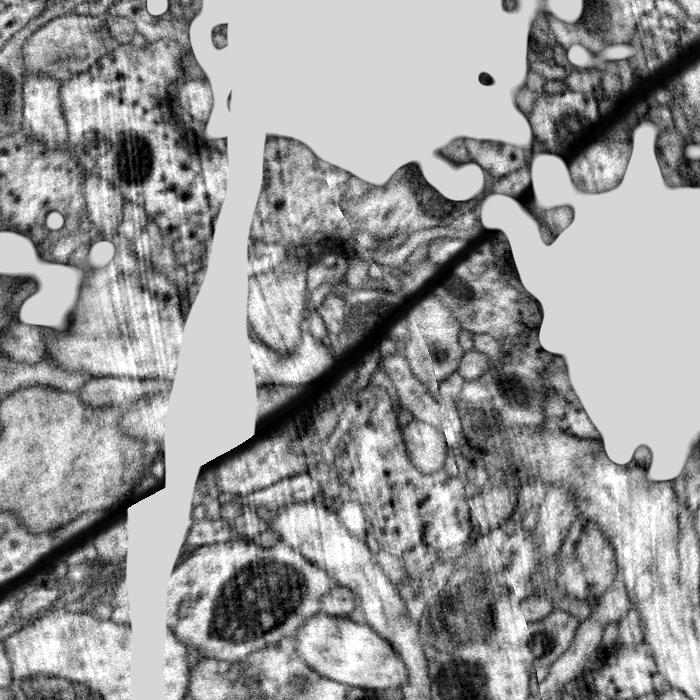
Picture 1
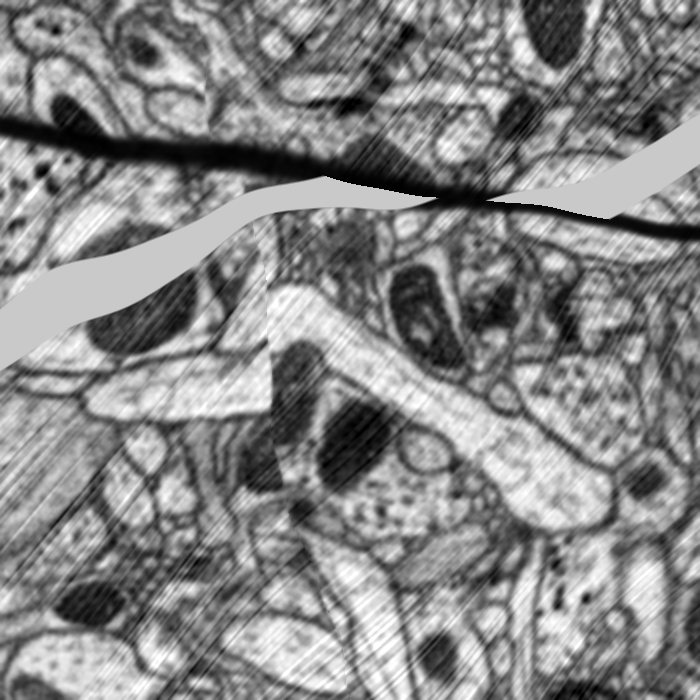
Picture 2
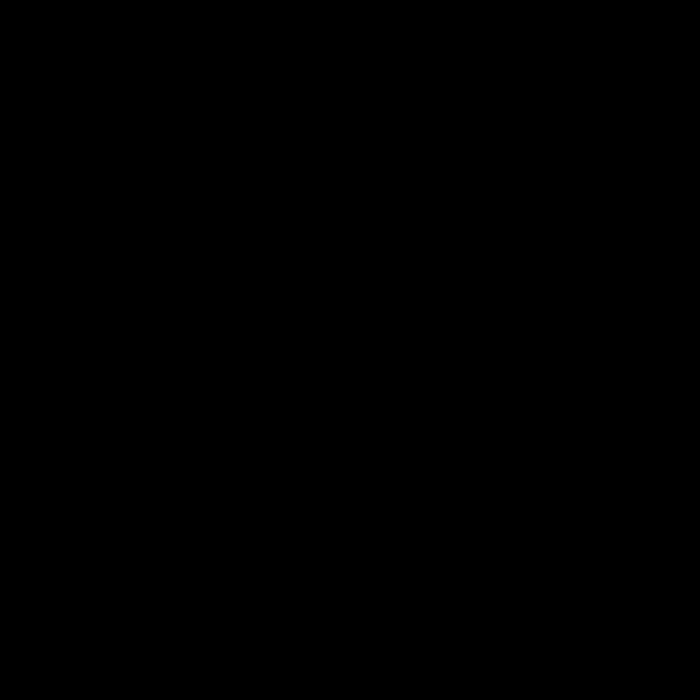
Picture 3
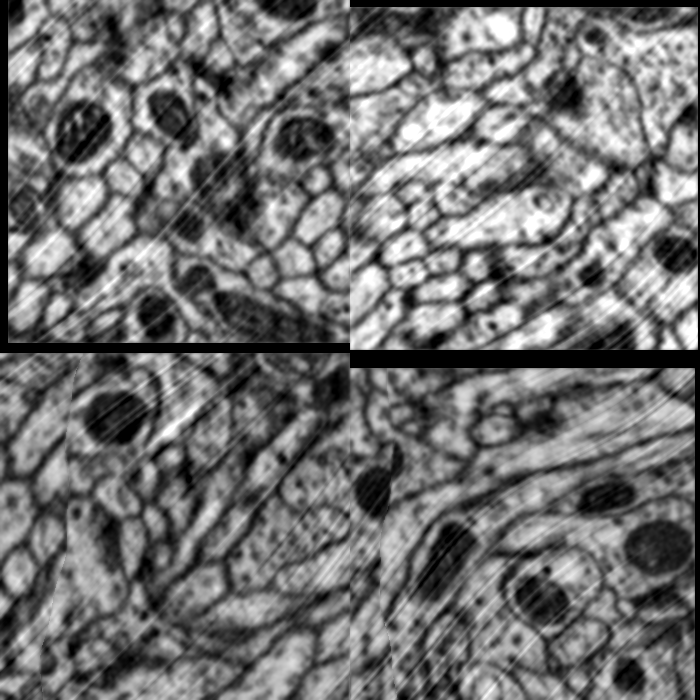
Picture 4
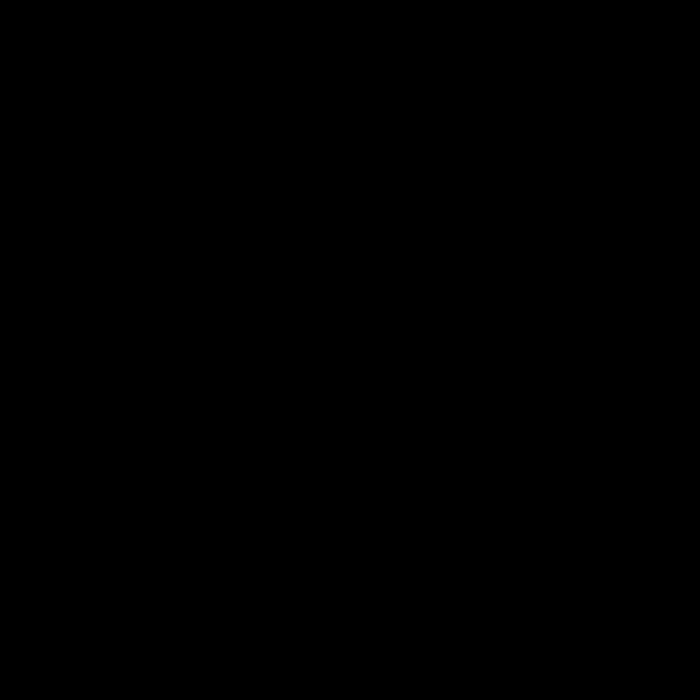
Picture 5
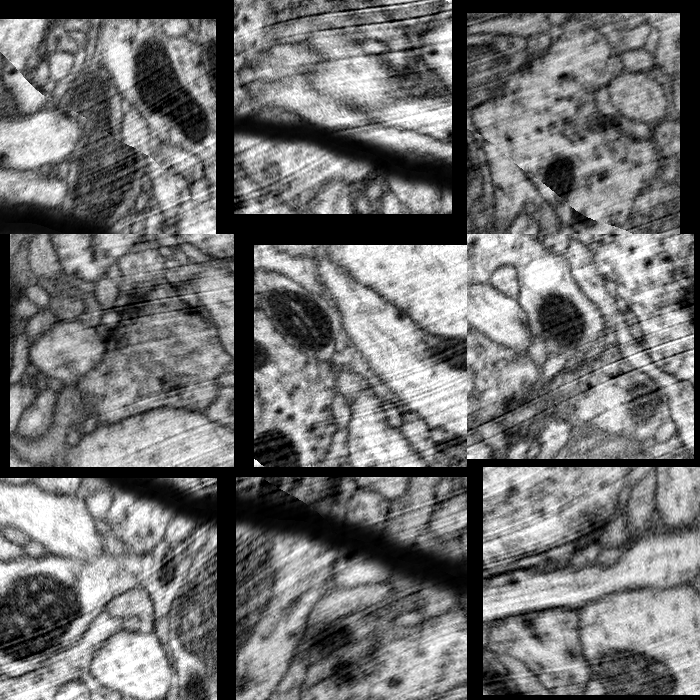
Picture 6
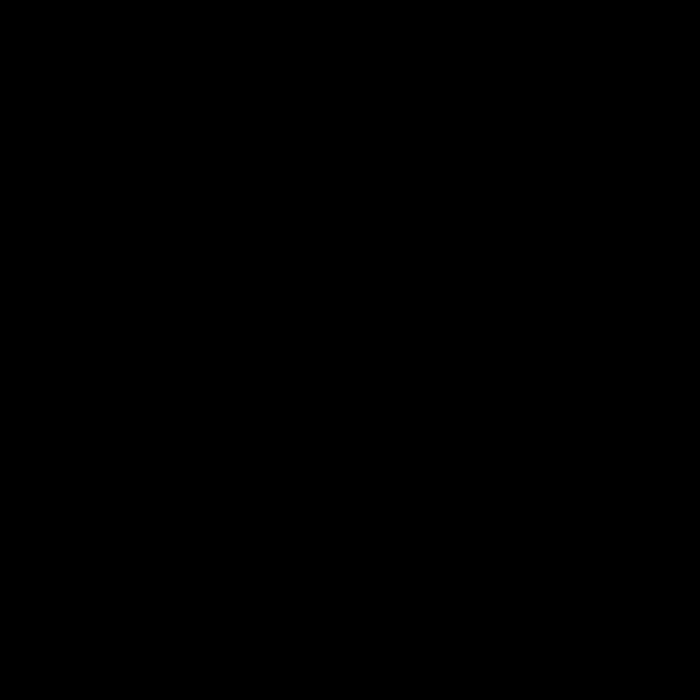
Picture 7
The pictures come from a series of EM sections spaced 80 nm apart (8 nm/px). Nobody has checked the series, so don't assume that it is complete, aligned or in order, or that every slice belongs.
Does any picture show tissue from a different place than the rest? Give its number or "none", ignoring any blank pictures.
4

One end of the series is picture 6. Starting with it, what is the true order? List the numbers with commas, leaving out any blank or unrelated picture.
6, 1, 2

